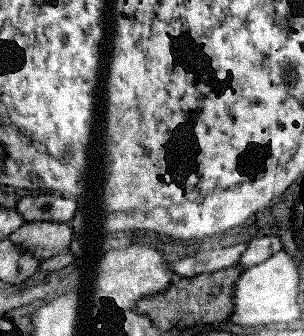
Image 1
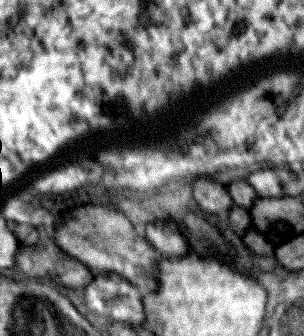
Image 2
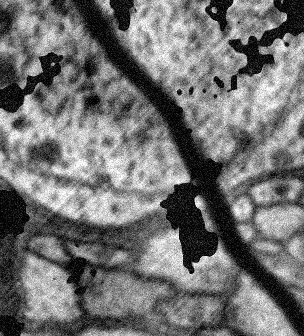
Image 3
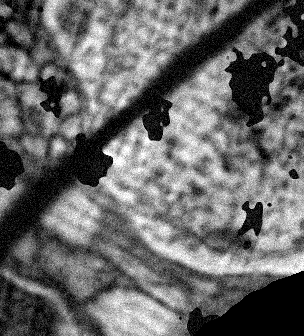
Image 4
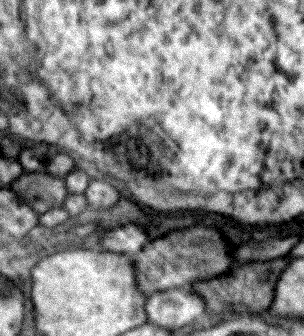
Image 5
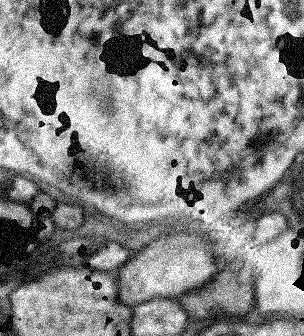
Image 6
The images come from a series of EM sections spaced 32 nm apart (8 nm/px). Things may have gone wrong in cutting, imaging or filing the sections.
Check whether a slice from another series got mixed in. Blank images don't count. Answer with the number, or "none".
none

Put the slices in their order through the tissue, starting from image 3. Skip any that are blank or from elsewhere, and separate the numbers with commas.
3, 1, 5, 4, 6, 2

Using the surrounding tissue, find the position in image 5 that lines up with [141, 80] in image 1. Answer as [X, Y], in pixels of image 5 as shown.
[221, 63]

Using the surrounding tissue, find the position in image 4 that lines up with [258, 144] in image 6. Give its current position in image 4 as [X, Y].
[232, 240]

